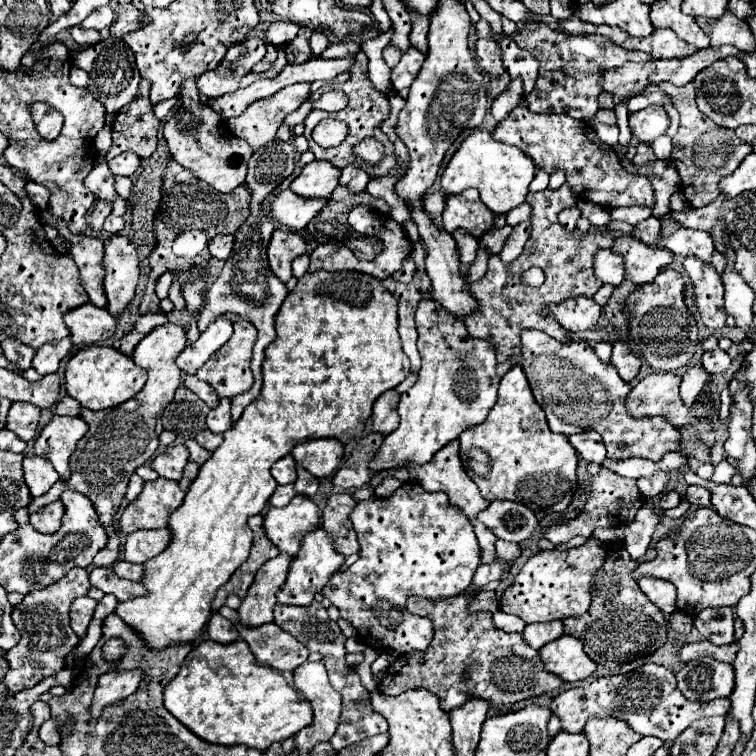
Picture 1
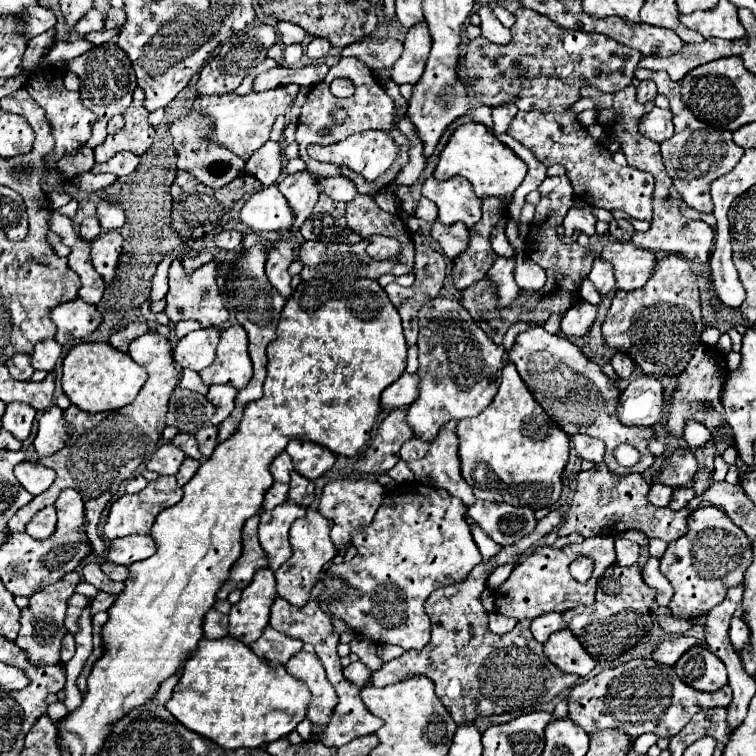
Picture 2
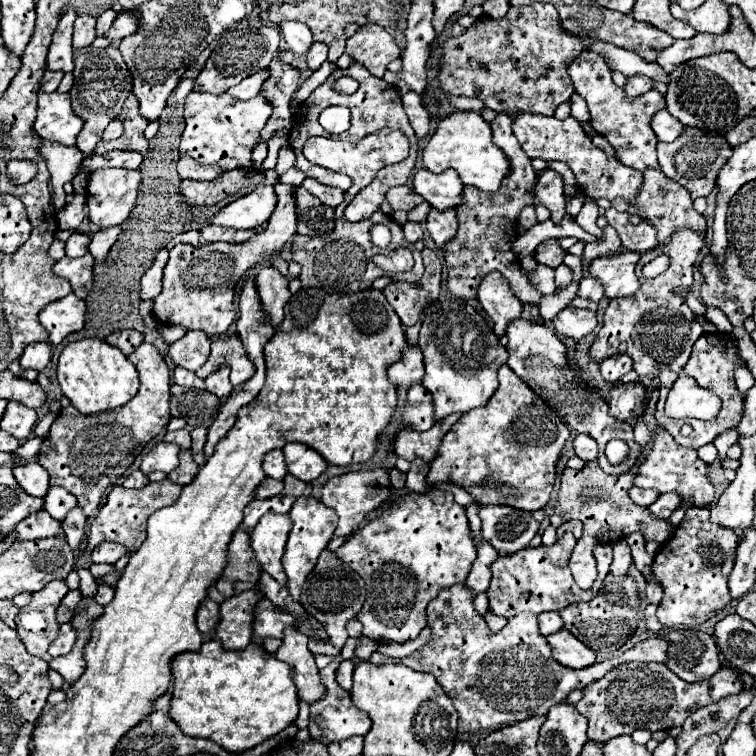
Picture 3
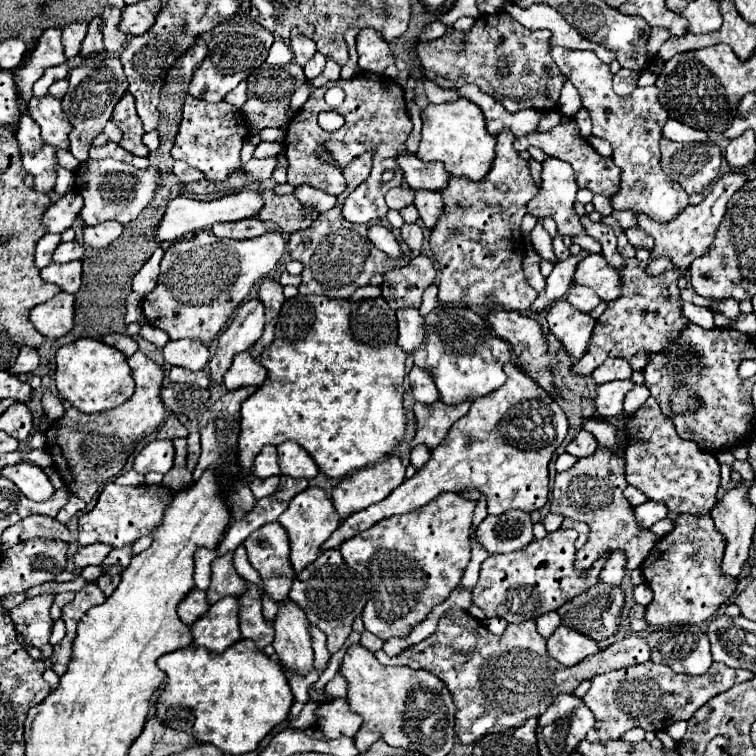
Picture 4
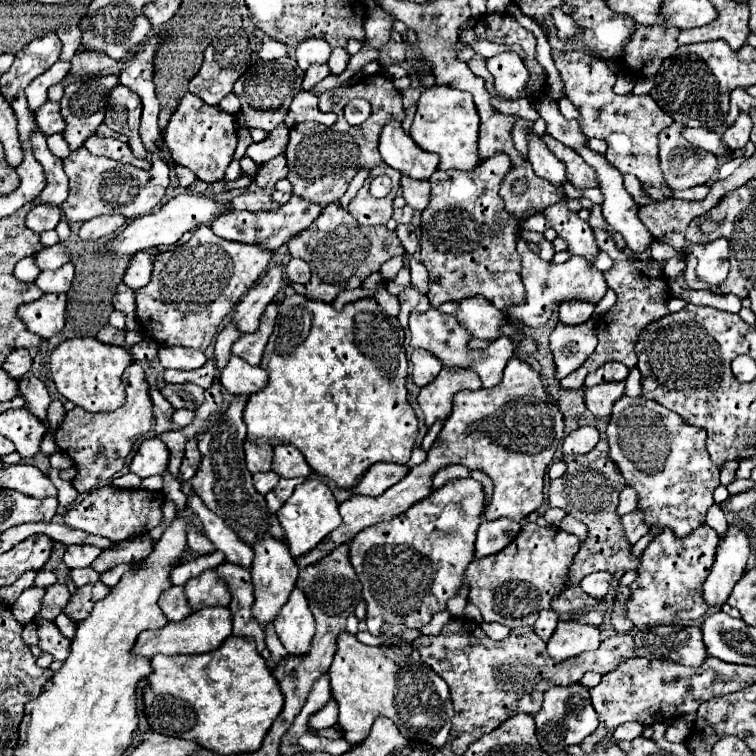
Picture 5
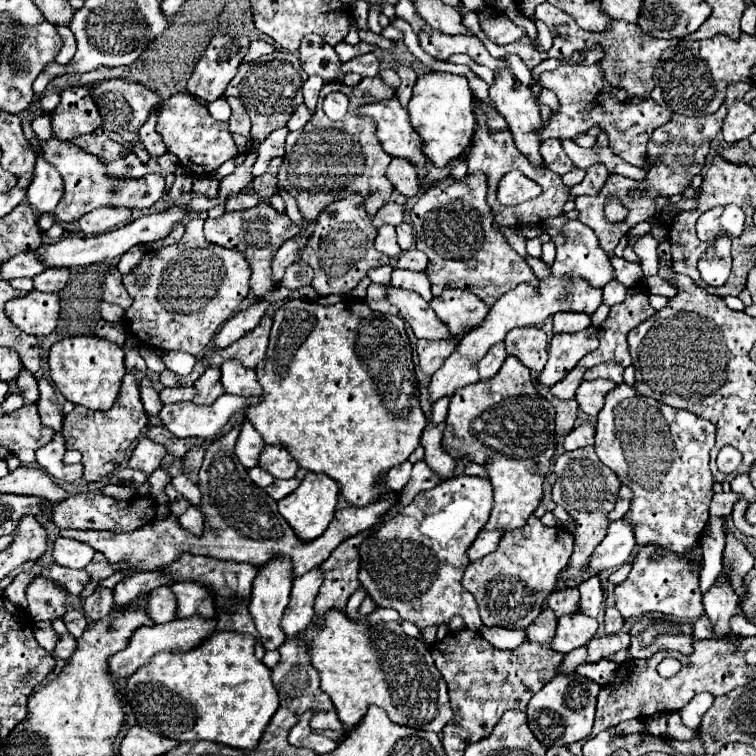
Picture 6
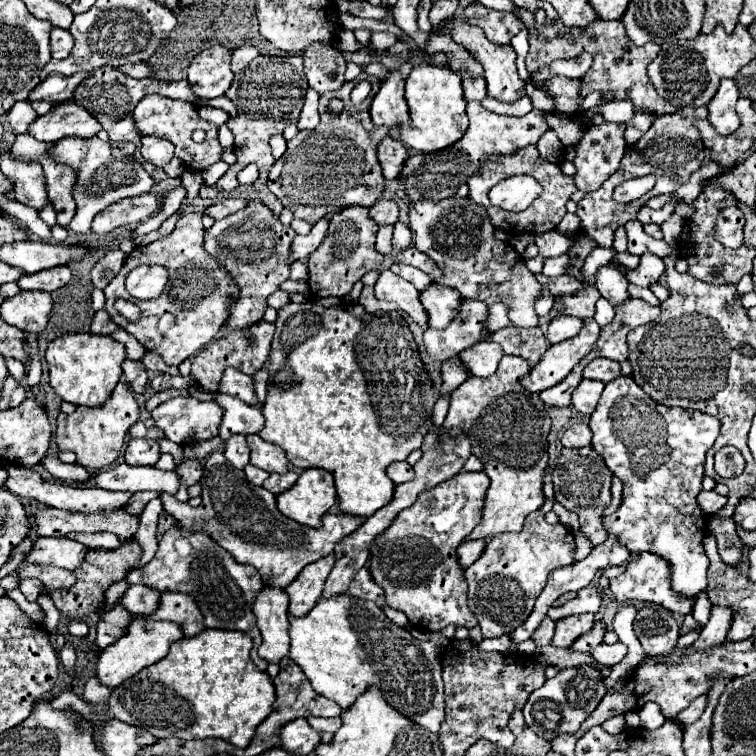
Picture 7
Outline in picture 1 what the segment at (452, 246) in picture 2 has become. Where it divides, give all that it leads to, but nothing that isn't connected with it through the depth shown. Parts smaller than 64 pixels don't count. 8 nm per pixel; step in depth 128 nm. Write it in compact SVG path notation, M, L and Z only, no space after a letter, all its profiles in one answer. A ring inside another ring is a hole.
M460 230L460 232L454 232L452 234L454 240L458 242L458 252L460 252L460 262L464 266L470 266L474 260L476 260L476 254L478 254L478 240L474 236L468 236L468 232Z

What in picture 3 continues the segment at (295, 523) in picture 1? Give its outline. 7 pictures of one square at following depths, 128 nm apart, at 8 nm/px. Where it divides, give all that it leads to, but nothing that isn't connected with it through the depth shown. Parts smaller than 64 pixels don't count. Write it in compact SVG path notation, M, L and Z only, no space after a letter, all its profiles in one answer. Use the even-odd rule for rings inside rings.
M264 514L260 518L260 522L256 524L256 528L252 530L252 550L256 554L256 560L260 562L262 570L268 572L280 584L286 584L286 576L284 576L284 570L282 570L280 558L284 554L284 546L286 546L290 530L292 530L292 520L290 520L288 514Z

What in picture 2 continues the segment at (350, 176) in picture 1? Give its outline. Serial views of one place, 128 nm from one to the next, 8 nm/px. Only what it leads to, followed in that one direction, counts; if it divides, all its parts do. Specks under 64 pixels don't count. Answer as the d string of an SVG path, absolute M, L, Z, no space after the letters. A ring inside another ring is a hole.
M344 176L336 178L324 178L320 184L324 184L324 194L332 196L336 202L352 202L354 196L358 194L354 182Z

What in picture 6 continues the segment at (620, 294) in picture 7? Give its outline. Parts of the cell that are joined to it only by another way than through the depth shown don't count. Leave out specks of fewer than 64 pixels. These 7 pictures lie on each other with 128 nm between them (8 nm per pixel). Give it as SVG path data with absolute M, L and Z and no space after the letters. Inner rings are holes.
M560 214L560 216L548 218L544 222L544 230L550 234L552 242L556 244L556 260L552 264L552 274L554 276L564 276L564 274L584 276L590 284L596 284L596 288L602 288L612 280L610 258L600 248L598 240L596 240L596 234L586 224L580 224L578 220L568 220L564 214Z

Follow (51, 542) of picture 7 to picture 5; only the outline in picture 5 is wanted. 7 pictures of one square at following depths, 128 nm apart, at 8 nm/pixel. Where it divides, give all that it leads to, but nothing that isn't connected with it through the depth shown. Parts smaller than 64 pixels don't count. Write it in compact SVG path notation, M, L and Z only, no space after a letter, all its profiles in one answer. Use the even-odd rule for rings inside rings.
M68 546L66 554L64 554L64 562L68 568L84 568L90 566L98 556L100 556L100 548L96 546Z

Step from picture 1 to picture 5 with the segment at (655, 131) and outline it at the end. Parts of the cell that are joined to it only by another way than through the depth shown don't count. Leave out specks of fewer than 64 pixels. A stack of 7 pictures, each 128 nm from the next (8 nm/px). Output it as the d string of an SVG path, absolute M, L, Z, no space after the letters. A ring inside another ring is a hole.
M684 128L682 130L682 136L692 144L692 146L698 146L706 152L712 152L716 154L718 158L726 156L726 148L720 140L720 136L712 130L706 130L706 128Z

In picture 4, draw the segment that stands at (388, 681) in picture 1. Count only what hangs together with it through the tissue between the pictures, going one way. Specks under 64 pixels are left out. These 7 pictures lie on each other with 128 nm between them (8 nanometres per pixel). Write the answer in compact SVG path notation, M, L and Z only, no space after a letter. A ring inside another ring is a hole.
M450 608L438 622L436 632L424 642L390 658L384 650L374 652L380 664L410 666L438 676L450 690L456 704L456 736L462 744L472 744L486 734L520 728L528 718L542 716L558 694L572 694L580 682L618 668L650 660L648 642L636 634L600 650L596 656L576 666L560 666L546 652L546 640L536 632L536 620L508 624L502 636L494 636L484 622L472 618L462 608Z

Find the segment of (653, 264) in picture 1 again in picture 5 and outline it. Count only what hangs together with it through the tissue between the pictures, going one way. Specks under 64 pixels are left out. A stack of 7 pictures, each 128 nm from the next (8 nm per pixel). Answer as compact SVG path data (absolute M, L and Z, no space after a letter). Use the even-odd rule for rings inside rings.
M522 238L518 240L518 254L522 258L522 280L526 286L526 302L520 306L506 308L504 312L508 312L508 316L514 316L514 320L524 322L524 326L546 324L552 318L556 306L560 306L564 300L578 298L578 300L588 300L592 304L598 304L608 290L604 274L596 270L592 264L588 264L588 260L584 260L582 256L570 256L570 260L566 260L564 264L550 264L540 260L540 256L534 254Z

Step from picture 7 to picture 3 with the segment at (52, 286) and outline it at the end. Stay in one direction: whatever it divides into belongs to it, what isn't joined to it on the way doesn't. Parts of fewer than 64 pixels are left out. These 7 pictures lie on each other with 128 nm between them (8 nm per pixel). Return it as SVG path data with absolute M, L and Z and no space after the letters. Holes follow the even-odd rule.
M86 254L82 258L62 258L56 262L54 270L58 272L58 276L70 280L76 296L86 298L92 290L92 280L94 280L92 266L94 266L94 256Z

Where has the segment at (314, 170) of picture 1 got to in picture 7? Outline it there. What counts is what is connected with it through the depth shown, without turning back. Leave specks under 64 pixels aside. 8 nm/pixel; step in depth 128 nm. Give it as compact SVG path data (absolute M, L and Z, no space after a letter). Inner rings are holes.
M184 212L176 224L176 230L164 238L156 240L148 246L136 246L134 252L126 258L120 274L104 288L106 294L106 312L112 316L112 320L130 332L146 350L152 350L164 358L166 364L178 366L186 358L190 358L194 352L210 344L222 324L228 318L228 310L238 300L240 288L238 284L230 278L228 270L216 262L214 256L210 256L204 246L202 246L202 236L204 236L204 226L202 226L202 212ZM140 264L160 264L168 270L168 284L172 288L164 290L156 300L134 300L126 288L124 288L124 278L128 272L134 270L134 266ZM118 298L134 300L134 304L140 308L140 318L138 322L128 322L118 314L114 308L114 302Z

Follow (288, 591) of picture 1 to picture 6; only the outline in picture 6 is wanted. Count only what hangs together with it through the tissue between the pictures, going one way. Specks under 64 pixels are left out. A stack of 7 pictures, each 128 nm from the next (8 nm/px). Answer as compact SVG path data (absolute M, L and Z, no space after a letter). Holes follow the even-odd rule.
M308 472L304 476L302 484L296 488L296 492L292 492L292 496L286 496L284 500L278 502L278 512L288 520L290 528L294 530L294 534L300 540L312 542L318 536L322 536L324 530L328 528L328 524L332 522L334 512L336 512L336 504L338 504L338 484L326 474Z

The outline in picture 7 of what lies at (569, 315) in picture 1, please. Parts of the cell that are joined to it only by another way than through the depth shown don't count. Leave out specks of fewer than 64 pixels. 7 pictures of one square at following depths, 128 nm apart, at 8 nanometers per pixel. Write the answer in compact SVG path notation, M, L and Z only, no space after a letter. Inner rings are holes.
M594 318L584 320L584 328L580 330L580 334L576 334L570 340L552 344L548 348L540 364L532 368L530 374L522 380L522 386L528 392L540 394L542 390L562 382L570 374L570 370L580 362L580 358L594 348L598 334L600 334L600 326L596 324L596 320Z

